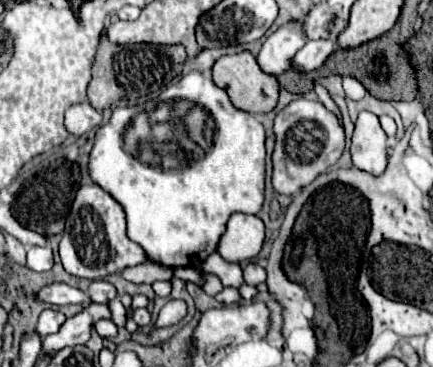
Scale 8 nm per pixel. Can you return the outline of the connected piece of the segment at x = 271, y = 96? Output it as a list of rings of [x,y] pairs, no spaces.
[[[241,51],[235,55],[223,55],[213,65],[213,81],[217,87],[225,89],[237,109],[247,113],[267,113],[273,111],[279,101],[279,81],[275,75],[261,71],[255,55],[251,51]]]

